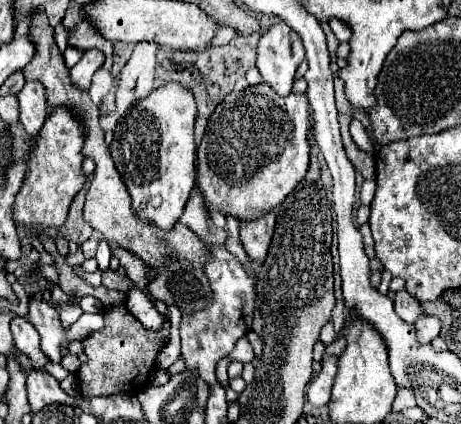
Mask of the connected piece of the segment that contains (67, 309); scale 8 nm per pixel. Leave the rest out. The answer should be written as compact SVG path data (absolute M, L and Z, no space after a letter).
M74 302L74 304L56 303L56 307L59 310L60 321L64 328L74 324L82 314L82 308L78 302Z

